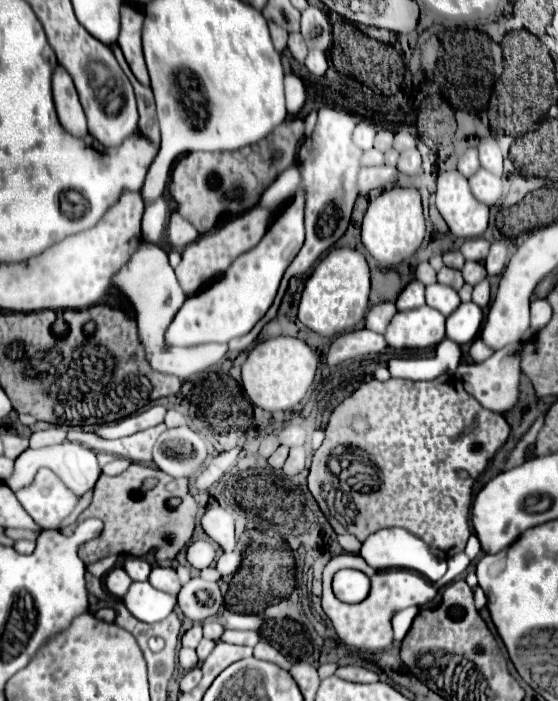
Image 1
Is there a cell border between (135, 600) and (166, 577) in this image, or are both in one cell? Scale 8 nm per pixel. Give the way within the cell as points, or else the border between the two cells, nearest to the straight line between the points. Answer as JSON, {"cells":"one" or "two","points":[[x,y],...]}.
{"cells":"two","points":[[148,581],[150,582],[150,584],[152,584],[152,586],[154,586],[154,588],[157,588],[158,590],[162,590],[162,592],[177,597]]}

